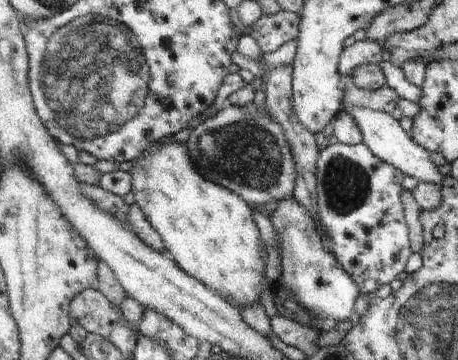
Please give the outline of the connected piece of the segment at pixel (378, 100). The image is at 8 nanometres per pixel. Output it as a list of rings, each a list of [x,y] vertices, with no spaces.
[[[352,76],[346,78],[344,107],[360,107],[390,113],[399,106],[401,96],[396,89],[387,84],[378,90],[366,90],[358,88],[352,80]]]

